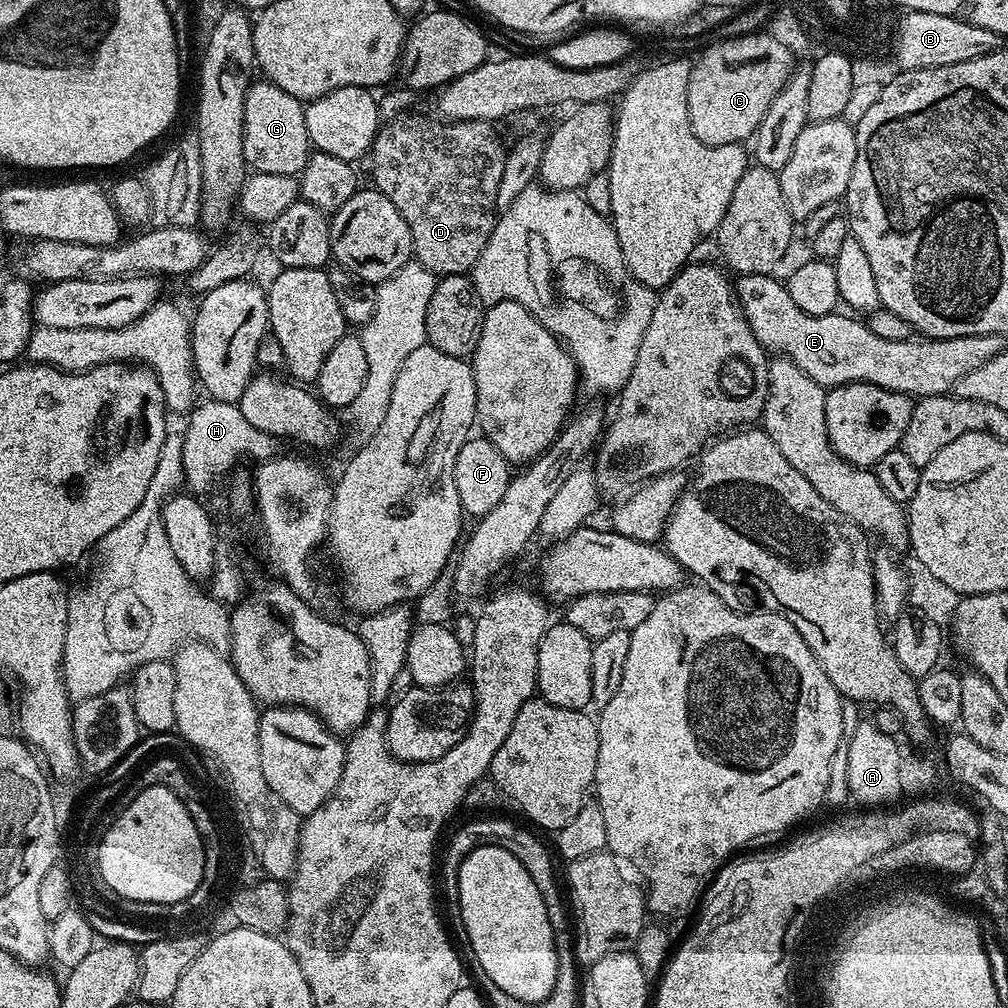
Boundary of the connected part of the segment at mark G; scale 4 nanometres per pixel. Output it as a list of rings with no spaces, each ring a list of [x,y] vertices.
[[[263,78],[253,79],[244,103],[242,150],[245,165],[252,172],[299,177],[310,155],[310,141],[304,117],[305,105]]]

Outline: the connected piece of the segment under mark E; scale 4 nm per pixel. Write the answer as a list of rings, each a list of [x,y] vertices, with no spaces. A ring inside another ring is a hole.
[[[772,274],[740,276],[734,284],[740,311],[762,347],[794,362],[807,376],[814,378],[814,382],[825,386],[866,382],[913,398],[943,396],[955,389],[958,378],[990,362],[990,358],[1006,348],[1005,337],[994,334],[949,340],[913,338],[886,342],[886,338],[878,338],[863,319],[841,314],[811,316],[798,310],[787,287],[774,277]]]

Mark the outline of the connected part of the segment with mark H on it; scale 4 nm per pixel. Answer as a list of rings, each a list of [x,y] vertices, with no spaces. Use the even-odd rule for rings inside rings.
[[[206,398],[192,412],[182,441],[182,463],[184,464],[185,489],[193,495],[201,495],[212,482],[220,477],[228,468],[228,460],[234,460],[246,453],[256,458],[258,462],[271,460],[280,448],[272,448],[277,437],[264,433],[247,434],[242,436],[244,423],[241,418],[239,405],[222,402],[220,399]]]

